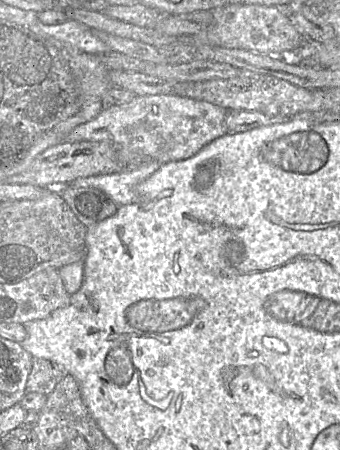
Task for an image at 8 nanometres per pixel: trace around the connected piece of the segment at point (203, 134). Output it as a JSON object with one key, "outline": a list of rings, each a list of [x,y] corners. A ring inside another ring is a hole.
{"outline":[[[136,95],[128,103],[106,106],[95,118],[76,126],[66,141],[110,141],[162,164],[188,159],[214,139],[228,133],[227,113],[218,105],[189,97]]]}

